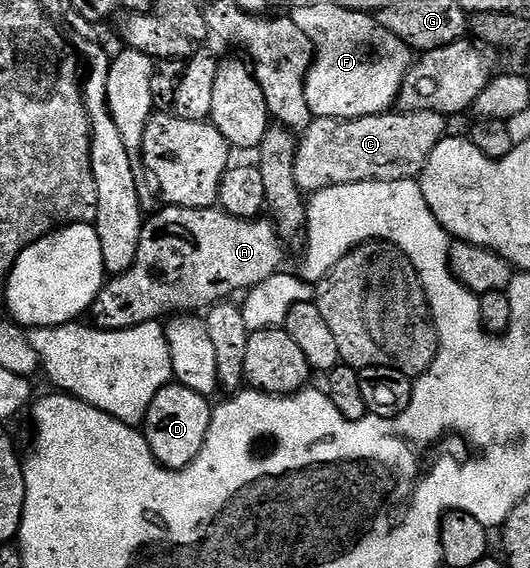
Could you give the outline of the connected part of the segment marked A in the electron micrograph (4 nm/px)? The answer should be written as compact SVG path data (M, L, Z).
M167 205L152 212L144 220L141 243L137 247L137 259L133 267L129 267L129 271L124 273L114 274L104 284L103 290L91 304L90 320L97 329L128 329L141 323L159 321L168 315L206 311L212 305L218 305L235 295L231 293L242 294L280 272L284 268L283 253L285 254L285 246L278 229L270 220L234 217L224 213L219 207L194 209Z

